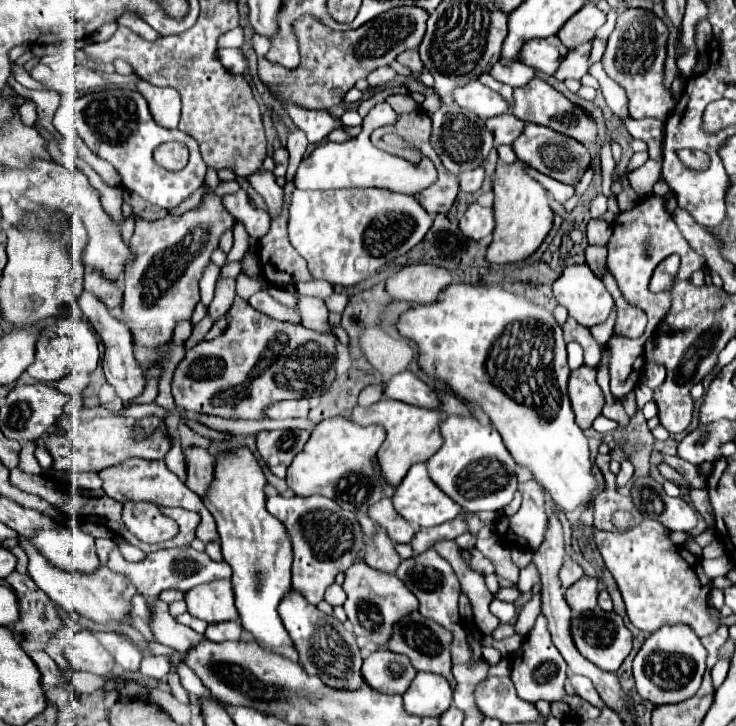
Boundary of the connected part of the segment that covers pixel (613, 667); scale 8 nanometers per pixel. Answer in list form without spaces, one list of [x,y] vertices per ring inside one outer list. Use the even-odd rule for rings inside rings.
[[[596,607],[594,611],[586,611],[582,615],[576,615],[576,617],[572,617],[570,633],[572,633],[572,639],[576,643],[576,649],[588,661],[592,661],[596,667],[600,667],[604,671],[618,671],[622,661],[632,651],[632,633],[626,629],[622,617],[614,611],[606,613],[600,607]]]

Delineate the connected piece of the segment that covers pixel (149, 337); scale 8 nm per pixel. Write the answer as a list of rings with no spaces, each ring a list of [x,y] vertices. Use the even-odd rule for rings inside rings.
[[[206,193],[198,209],[180,217],[166,215],[156,221],[134,215],[136,231],[130,239],[132,259],[126,263],[124,279],[124,325],[134,335],[138,347],[160,347],[170,341],[180,321],[190,321],[200,301],[198,281],[202,269],[210,261],[210,253],[218,247],[218,237],[234,225],[234,217],[224,209],[214,193]]]

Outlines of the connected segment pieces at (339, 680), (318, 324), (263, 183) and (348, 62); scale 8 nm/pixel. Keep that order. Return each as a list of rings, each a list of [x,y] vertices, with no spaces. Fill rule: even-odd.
[[[290,591],[284,601],[278,607],[280,619],[286,627],[286,631],[290,633],[296,651],[300,653],[300,661],[302,667],[306,669],[308,675],[316,675],[322,679],[324,685],[332,687],[332,689],[346,689],[346,691],[356,691],[364,685],[364,677],[360,673],[362,667],[362,657],[360,657],[360,649],[356,645],[356,641],[346,641],[340,633],[338,633],[338,621],[334,617],[328,617],[324,613],[320,613],[314,605],[308,605],[304,601],[302,595],[298,595],[296,591]]]
[[[300,297],[298,309],[302,315],[302,325],[314,329],[318,333],[328,333],[328,309],[322,299],[316,297]]]
[[[256,171],[246,177],[248,183],[266,199],[268,213],[278,215],[282,209],[282,187],[276,185],[276,179],[270,171]]]
[[[396,7],[378,15],[352,31],[332,31],[310,15],[296,21],[296,35],[300,41],[302,63],[290,71],[270,61],[258,63],[258,75],[270,91],[278,89],[284,99],[306,109],[328,109],[340,105],[344,95],[354,87],[358,79],[364,79],[370,71],[390,65],[402,51],[416,49],[426,33],[428,13],[420,7]]]

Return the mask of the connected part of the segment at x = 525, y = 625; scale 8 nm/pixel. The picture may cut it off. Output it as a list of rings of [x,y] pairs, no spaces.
[[[534,586],[532,589],[533,597],[524,605],[524,609],[520,611],[520,615],[518,615],[518,621],[516,621],[516,633],[520,633],[520,635],[526,635],[532,627],[534,627],[534,621],[536,621],[536,617],[540,615],[540,586]]]

